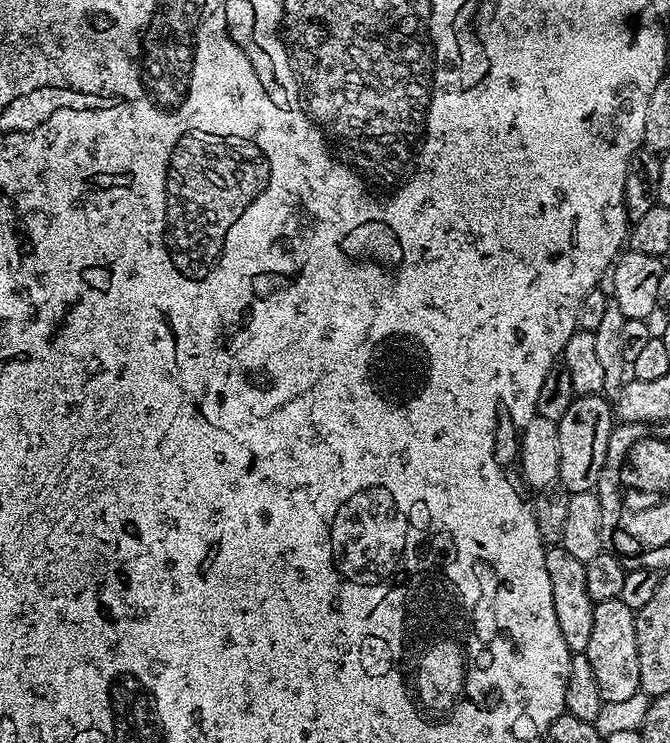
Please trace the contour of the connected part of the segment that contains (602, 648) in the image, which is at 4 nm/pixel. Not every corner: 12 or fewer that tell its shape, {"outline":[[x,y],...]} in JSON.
{"outline":[[595,605],[586,655],[603,703],[640,691],[636,613]]}

